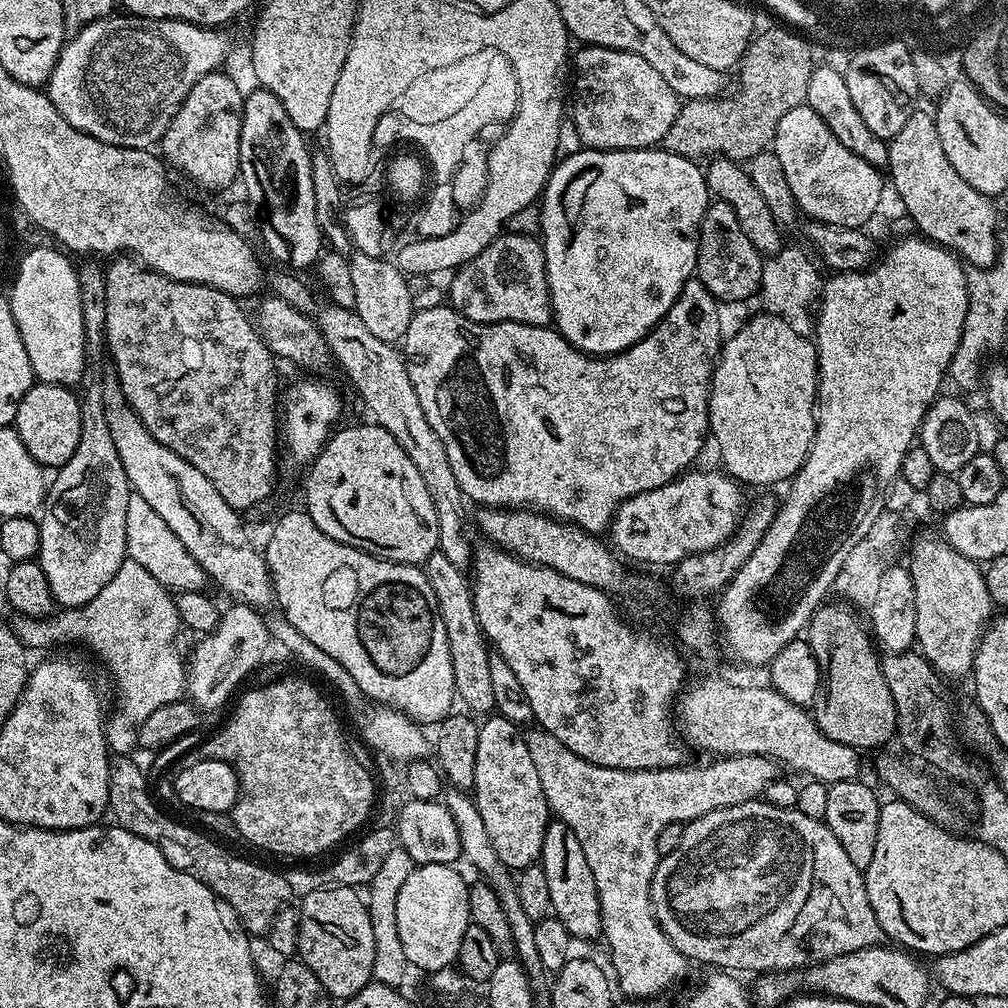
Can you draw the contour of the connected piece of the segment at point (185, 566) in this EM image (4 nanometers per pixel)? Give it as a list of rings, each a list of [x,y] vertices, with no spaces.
[[[135,494],[126,505],[126,546],[127,557],[148,570],[168,590],[177,593],[199,592],[205,587],[206,577],[202,566],[198,566],[186,546],[178,542],[178,534],[174,534],[174,530],[162,522],[160,515],[146,503],[146,498]]]

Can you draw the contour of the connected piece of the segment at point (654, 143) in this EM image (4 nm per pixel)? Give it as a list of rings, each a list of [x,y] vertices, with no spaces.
[[[585,45],[581,49],[572,60],[574,96],[570,98],[570,119],[576,126],[583,147],[616,151],[657,147],[663,143],[667,131],[677,120],[682,102],[662,74],[639,54],[596,45]]]

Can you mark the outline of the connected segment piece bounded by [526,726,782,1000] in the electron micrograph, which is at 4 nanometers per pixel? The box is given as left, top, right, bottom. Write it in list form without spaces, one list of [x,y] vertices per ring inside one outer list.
[[[539,726],[533,727],[533,729],[533,732],[529,731],[526,736],[528,749],[530,750],[530,758],[534,758],[534,766],[538,770],[538,779],[542,782],[542,790],[546,794],[546,802],[551,815],[557,820],[566,822],[566,826],[570,826],[570,830],[574,830],[574,835],[578,837],[578,843],[582,845],[582,851],[586,854],[586,862],[590,865],[590,874],[594,874],[594,886],[598,886],[602,940],[608,943],[608,952],[612,955],[613,969],[611,968],[611,971],[614,973],[615,983],[618,985],[619,991],[621,988],[625,992],[623,994],[625,997],[633,1000],[647,1000],[659,997],[661,995],[659,992],[666,991],[671,984],[678,983],[687,974],[690,961],[688,957],[676,949],[674,942],[670,942],[670,938],[666,938],[662,926],[656,920],[656,911],[652,905],[652,879],[654,878],[654,870],[660,865],[658,834],[662,834],[662,830],[666,830],[668,824],[684,824],[689,820],[696,820],[699,816],[710,814],[714,810],[722,810],[726,806],[738,806],[742,802],[761,799],[766,786],[770,786],[781,775],[781,765],[768,756],[726,756],[713,759],[711,761],[713,764],[708,764],[705,768],[677,766],[675,768],[651,768],[650,770],[618,770],[617,768],[598,766],[594,762],[574,754],[574,750],[570,750],[565,744],[558,742],[558,738],[554,738],[554,734],[544,731]]]

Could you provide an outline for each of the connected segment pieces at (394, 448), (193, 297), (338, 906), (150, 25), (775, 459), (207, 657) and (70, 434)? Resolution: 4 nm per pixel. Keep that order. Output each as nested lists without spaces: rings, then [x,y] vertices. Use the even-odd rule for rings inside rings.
[[[368,422],[356,424],[353,428],[342,428],[333,431],[323,450],[307,465],[303,507],[310,518],[314,518],[322,534],[346,546],[362,550],[379,560],[392,560],[395,564],[423,565],[424,560],[438,549],[439,526],[430,491],[426,490],[426,484],[421,474],[418,474],[417,467],[395,438],[377,423]]]
[[[120,254],[105,267],[106,278],[106,352],[116,367],[116,377],[122,386],[122,394],[126,394],[126,402],[138,414],[138,418],[150,430],[150,434],[162,446],[174,450],[190,466],[202,470],[210,482],[214,482],[214,490],[226,498],[232,508],[245,510],[260,504],[276,488],[276,444],[278,448],[278,388],[276,392],[276,364],[277,357],[265,346],[264,339],[246,313],[240,309],[241,301],[237,297],[226,294],[208,284],[191,284],[185,280],[175,280],[145,268],[139,260],[128,254]]]
[[[325,886],[303,893],[301,900],[296,943],[299,959],[318,974],[333,1001],[348,1000],[373,983],[374,935],[365,897],[355,888]]]
[[[113,14],[83,25],[77,32],[80,33],[73,40],[71,37],[58,54],[58,62],[46,85],[46,95],[58,110],[58,114],[62,114],[62,118],[66,118],[66,122],[70,122],[70,126],[74,126],[78,131],[90,134],[102,142],[123,148],[151,149],[153,146],[159,145],[174,114],[180,109],[180,103],[186,98],[186,94],[190,94],[190,90],[194,90],[194,82],[198,82],[198,78],[202,78],[206,74],[217,71],[221,67],[220,63],[228,56],[228,36],[224,30],[216,26],[191,24],[189,20],[163,20],[162,18],[146,18],[131,14]]]
[[[765,312],[759,315],[723,343],[708,397],[709,431],[720,448],[721,465],[729,476],[746,486],[792,479],[808,457],[816,433],[819,368],[815,343],[797,334],[783,318]]]
[[[236,602],[233,605],[233,608],[225,607],[221,611],[218,626],[214,626],[212,632],[197,639],[200,641],[192,652],[192,661],[188,660],[186,664],[187,699],[204,714],[218,711],[228,699],[233,699],[232,691],[246,676],[253,675],[253,665],[264,651],[265,617],[249,604]]]
[[[33,383],[22,402],[18,402],[14,429],[31,458],[34,458],[34,462],[40,464],[42,469],[61,468],[66,462],[70,462],[82,434],[82,414],[77,393],[63,384]]]

